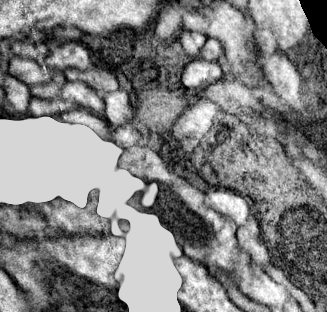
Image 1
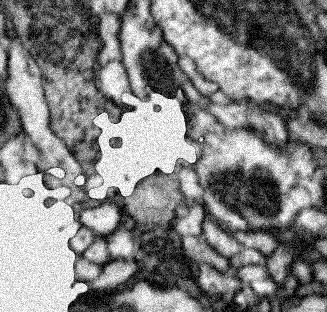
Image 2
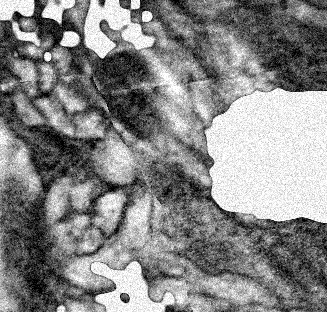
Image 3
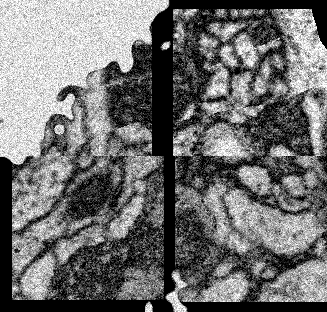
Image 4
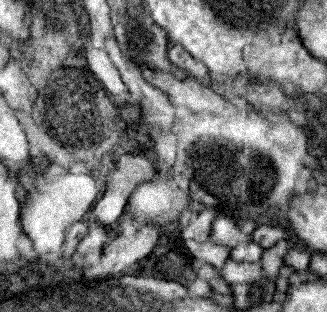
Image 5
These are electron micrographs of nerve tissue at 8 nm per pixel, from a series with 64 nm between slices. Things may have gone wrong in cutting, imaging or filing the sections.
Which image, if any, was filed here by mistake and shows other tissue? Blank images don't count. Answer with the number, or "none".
none

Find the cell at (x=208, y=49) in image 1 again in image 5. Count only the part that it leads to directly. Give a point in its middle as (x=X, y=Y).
(x=74, y=234)

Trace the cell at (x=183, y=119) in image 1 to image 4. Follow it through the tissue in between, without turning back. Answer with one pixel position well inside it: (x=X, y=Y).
(x=288, y=236)

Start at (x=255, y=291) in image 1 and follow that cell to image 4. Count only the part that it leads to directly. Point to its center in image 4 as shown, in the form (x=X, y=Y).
(x=34, y=284)

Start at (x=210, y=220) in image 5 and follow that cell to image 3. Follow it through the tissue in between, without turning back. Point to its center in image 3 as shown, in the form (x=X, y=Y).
(x=84, y=122)

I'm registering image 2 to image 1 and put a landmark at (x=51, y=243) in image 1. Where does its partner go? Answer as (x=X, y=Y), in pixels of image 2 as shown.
(x=299, y=113)

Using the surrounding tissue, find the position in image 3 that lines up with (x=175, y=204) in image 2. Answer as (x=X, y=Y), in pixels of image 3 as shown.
(x=109, y=139)

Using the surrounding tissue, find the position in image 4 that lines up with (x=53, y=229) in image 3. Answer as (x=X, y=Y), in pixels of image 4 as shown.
(x=322, y=172)

